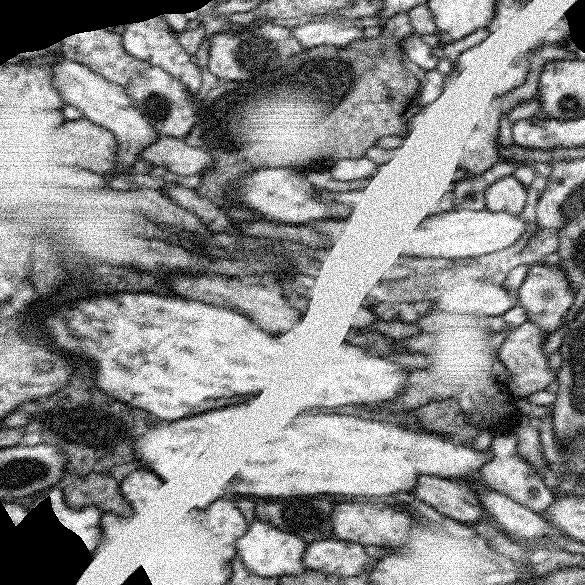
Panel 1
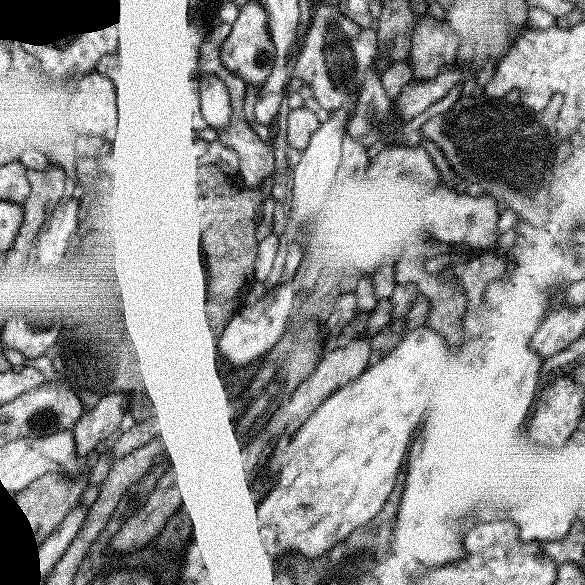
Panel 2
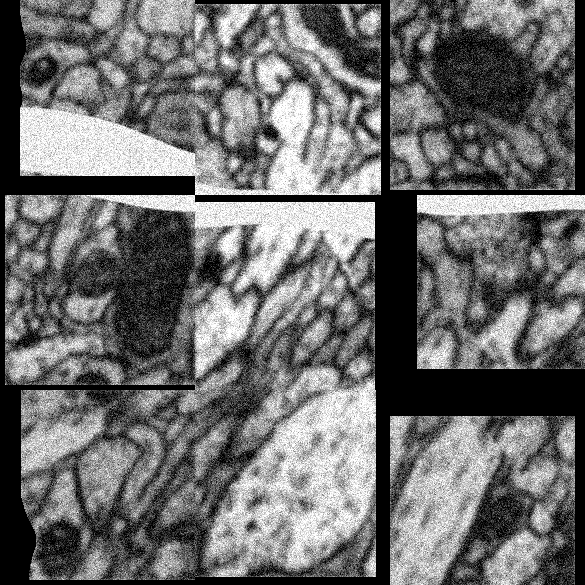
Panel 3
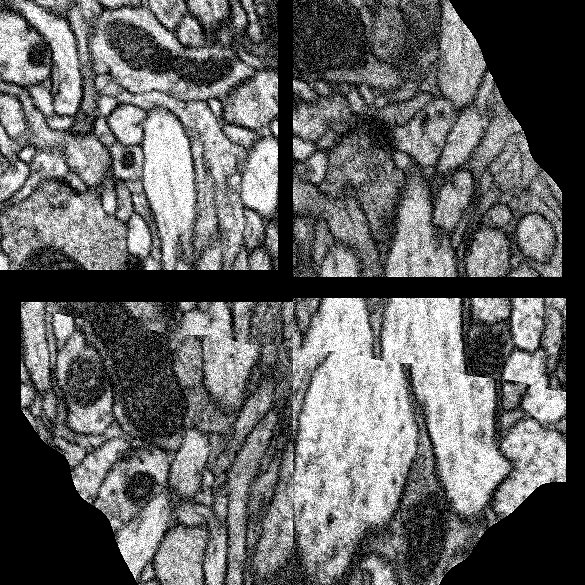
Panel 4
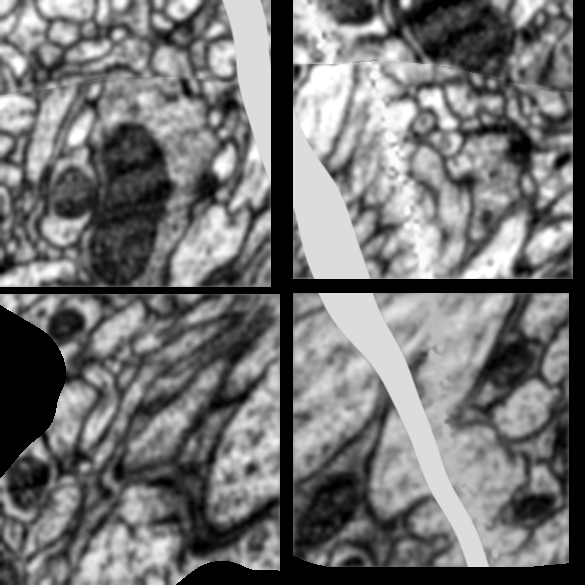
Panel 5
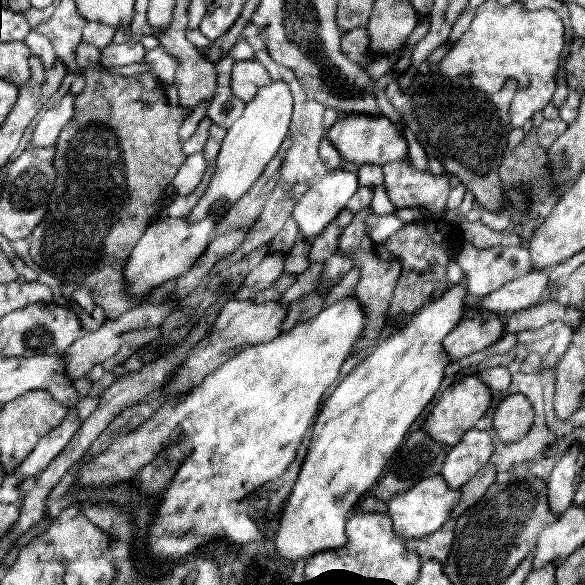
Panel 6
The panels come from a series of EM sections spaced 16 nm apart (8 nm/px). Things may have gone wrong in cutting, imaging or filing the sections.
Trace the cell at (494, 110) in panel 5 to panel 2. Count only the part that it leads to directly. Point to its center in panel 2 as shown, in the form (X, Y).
(455, 219)

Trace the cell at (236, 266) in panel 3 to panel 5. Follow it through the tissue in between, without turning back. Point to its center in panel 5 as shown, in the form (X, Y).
(224, 194)

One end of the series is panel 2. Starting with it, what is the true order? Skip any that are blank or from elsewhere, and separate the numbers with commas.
2, 1, 6, 4, 5, 3

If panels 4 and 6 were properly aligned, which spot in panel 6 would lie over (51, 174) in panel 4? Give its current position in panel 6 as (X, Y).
(157, 73)

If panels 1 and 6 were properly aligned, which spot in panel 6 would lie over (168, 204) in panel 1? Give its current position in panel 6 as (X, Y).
(133, 380)

